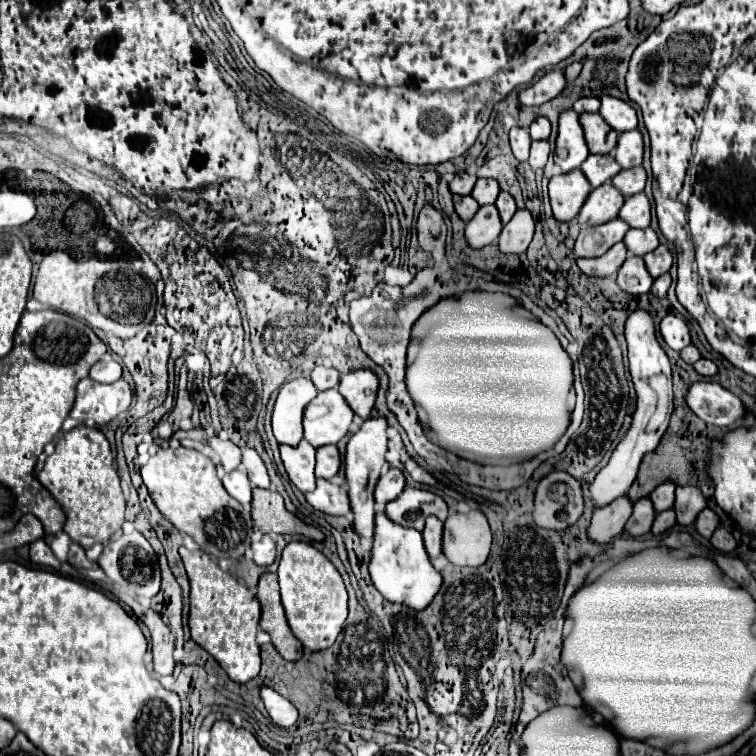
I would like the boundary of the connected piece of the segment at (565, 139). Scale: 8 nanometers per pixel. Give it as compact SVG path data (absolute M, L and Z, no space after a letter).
M565 110L559 118L555 164L561 168L561 172L567 174L571 170L577 170L587 156L589 156L589 150L583 138L579 116L573 110Z

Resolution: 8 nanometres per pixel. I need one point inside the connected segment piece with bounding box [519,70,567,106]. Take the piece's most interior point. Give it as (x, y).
(546, 89)

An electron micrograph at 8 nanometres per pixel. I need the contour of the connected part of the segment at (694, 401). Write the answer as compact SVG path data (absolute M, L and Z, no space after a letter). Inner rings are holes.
M697 382L689 386L687 406L705 422L715 426L731 426L745 414L737 396L717 382Z

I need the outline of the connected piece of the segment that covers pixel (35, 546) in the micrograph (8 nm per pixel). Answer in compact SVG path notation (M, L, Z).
M39 538L31 544L31 560L39 566L47 566L53 570L59 570L59 566L61 566L61 562L55 558L53 550L47 546L47 542L43 538Z

